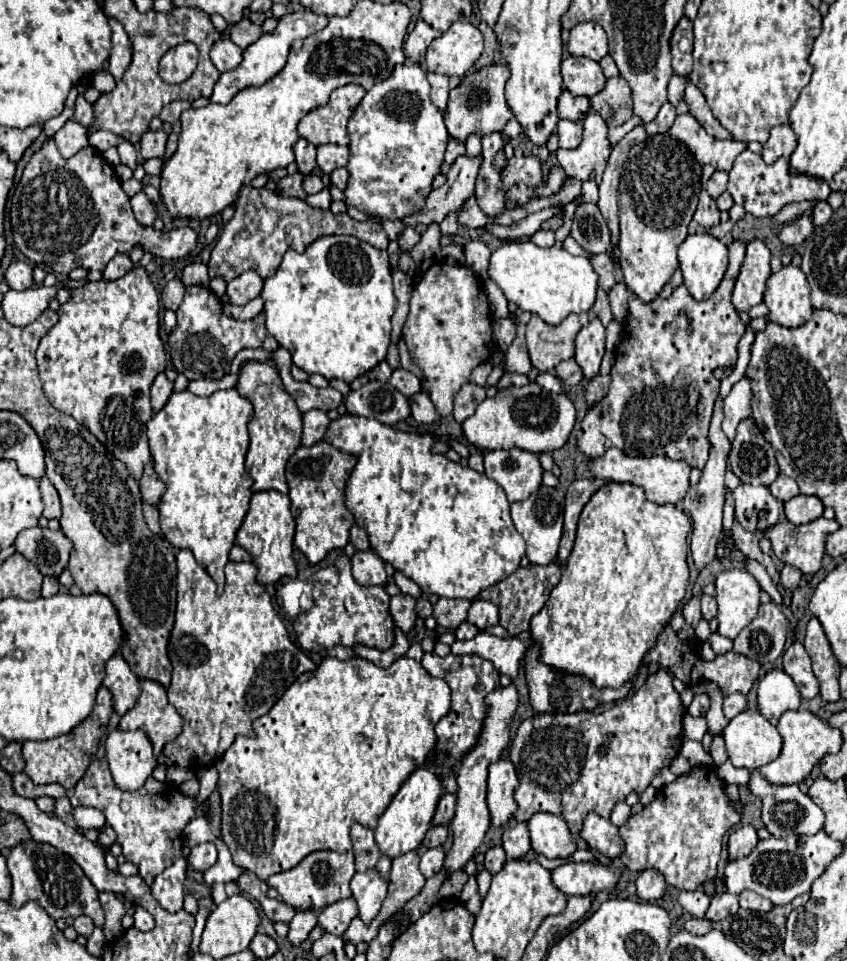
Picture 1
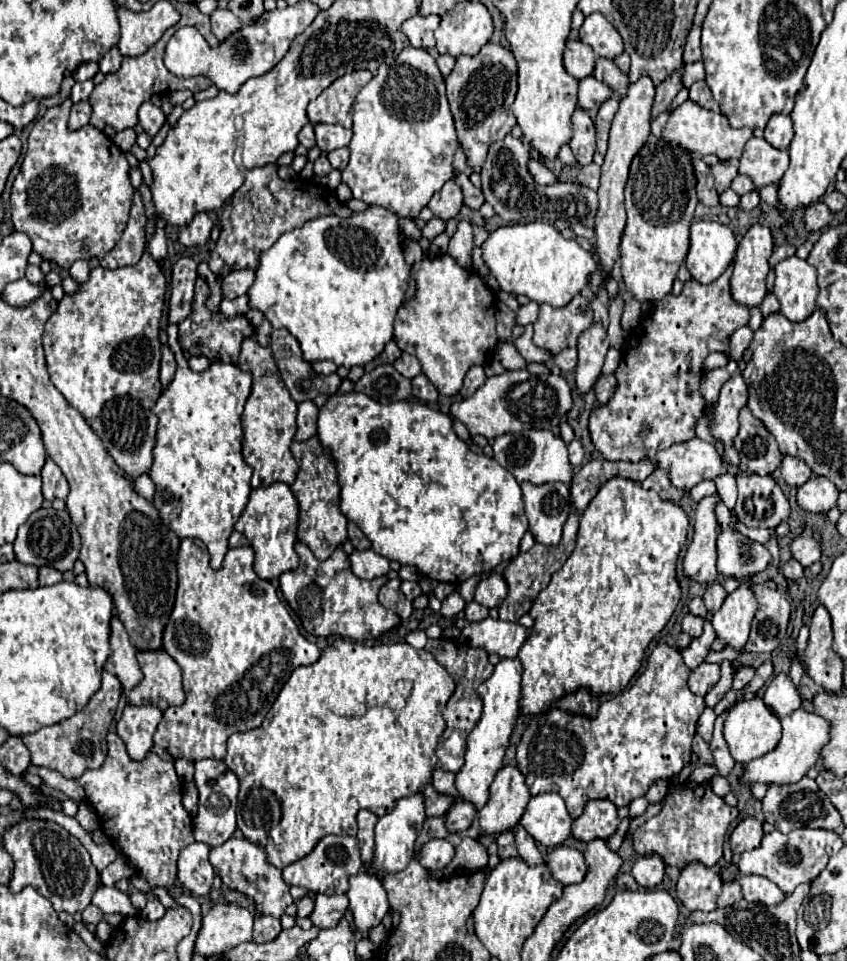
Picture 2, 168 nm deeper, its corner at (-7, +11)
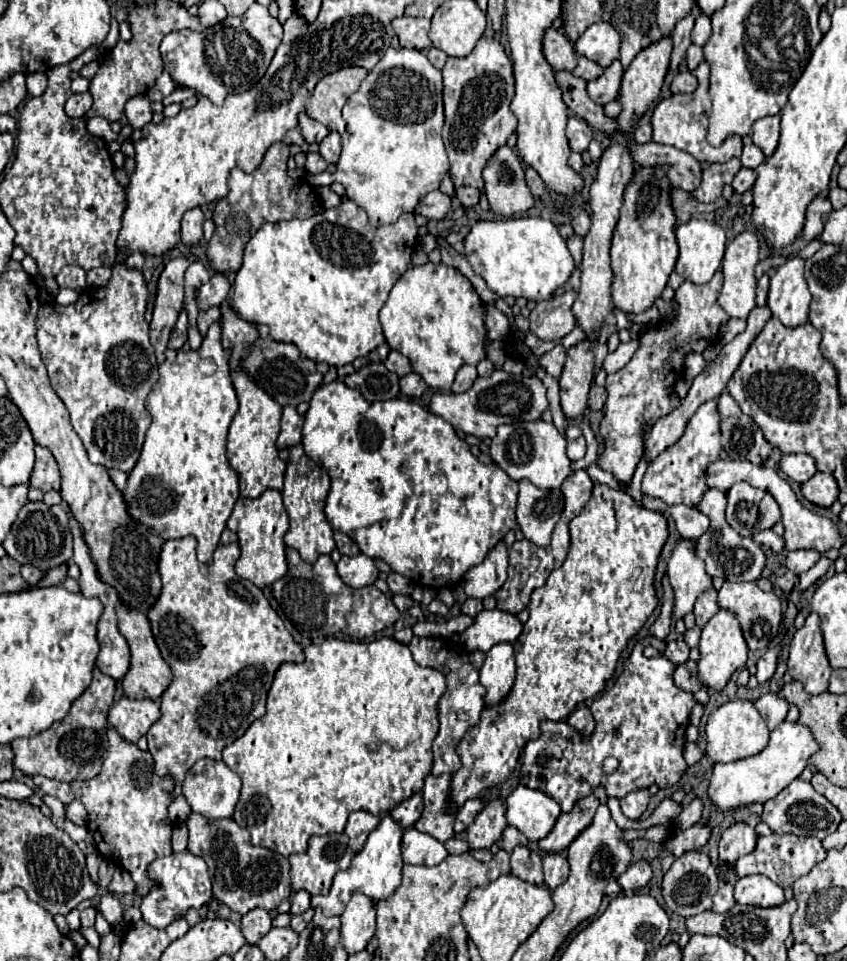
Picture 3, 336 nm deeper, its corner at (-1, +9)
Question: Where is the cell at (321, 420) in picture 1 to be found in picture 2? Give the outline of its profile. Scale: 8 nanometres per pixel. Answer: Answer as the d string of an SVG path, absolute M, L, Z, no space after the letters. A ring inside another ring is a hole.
M313 401L299 403L295 441L307 441L309 437L313 437L317 433L317 415L319 415L319 409L315 407Z

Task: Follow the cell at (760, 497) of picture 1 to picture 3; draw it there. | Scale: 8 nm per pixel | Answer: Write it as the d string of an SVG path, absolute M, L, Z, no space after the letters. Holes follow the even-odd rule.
M735 483L727 491L727 523L743 537L753 537L757 531L771 529L781 519L779 505L775 503L773 495L761 489L751 487L749 483Z

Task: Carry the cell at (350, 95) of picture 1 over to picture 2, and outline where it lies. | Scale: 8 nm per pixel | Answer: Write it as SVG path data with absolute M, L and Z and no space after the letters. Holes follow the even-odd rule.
M367 69L353 71L335 79L317 99L313 99L307 107L307 115L311 123L337 123L345 129L351 129L351 107L355 95L363 85L371 81L371 73Z

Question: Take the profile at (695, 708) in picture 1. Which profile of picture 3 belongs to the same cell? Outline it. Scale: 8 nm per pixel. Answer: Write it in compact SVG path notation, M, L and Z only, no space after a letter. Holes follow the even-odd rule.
M685 661L681 665L677 665L675 669L675 685L683 691L689 691L689 693L697 693L699 689L703 689L703 681L699 679L697 675L697 663L695 661Z

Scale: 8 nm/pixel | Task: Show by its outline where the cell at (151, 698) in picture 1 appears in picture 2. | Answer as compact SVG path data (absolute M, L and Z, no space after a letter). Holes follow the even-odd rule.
M165 649L137 651L137 661L145 677L129 691L131 705L157 705L165 711L169 705L181 705L181 701L185 701L181 667Z

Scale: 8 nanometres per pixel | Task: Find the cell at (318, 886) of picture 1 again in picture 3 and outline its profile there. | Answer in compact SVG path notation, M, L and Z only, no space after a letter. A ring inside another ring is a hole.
M331 833L331 835L313 835L309 839L309 847L305 853L295 853L289 857L291 863L291 887L293 891L305 889L309 895L327 895L331 889L331 879L339 873L351 867L353 851L347 845L347 835L345 833Z

